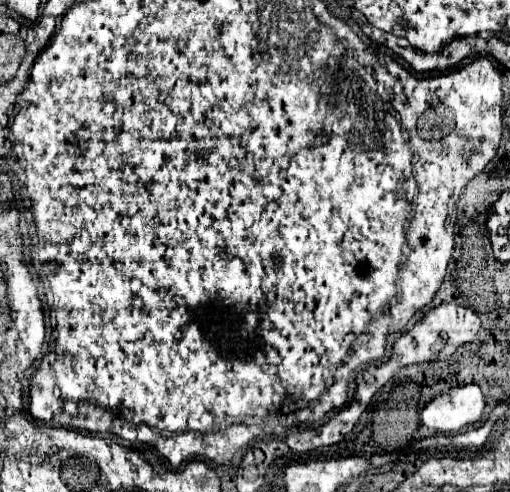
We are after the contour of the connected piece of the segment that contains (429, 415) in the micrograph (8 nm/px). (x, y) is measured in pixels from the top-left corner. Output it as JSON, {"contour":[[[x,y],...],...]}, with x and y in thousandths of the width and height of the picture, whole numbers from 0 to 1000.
{"contour":[[[916,780],[853,805],[825,837],[825,858],[853,878],[896,882],[912,866],[943,858],[951,829],[947,793],[935,780]]]}

